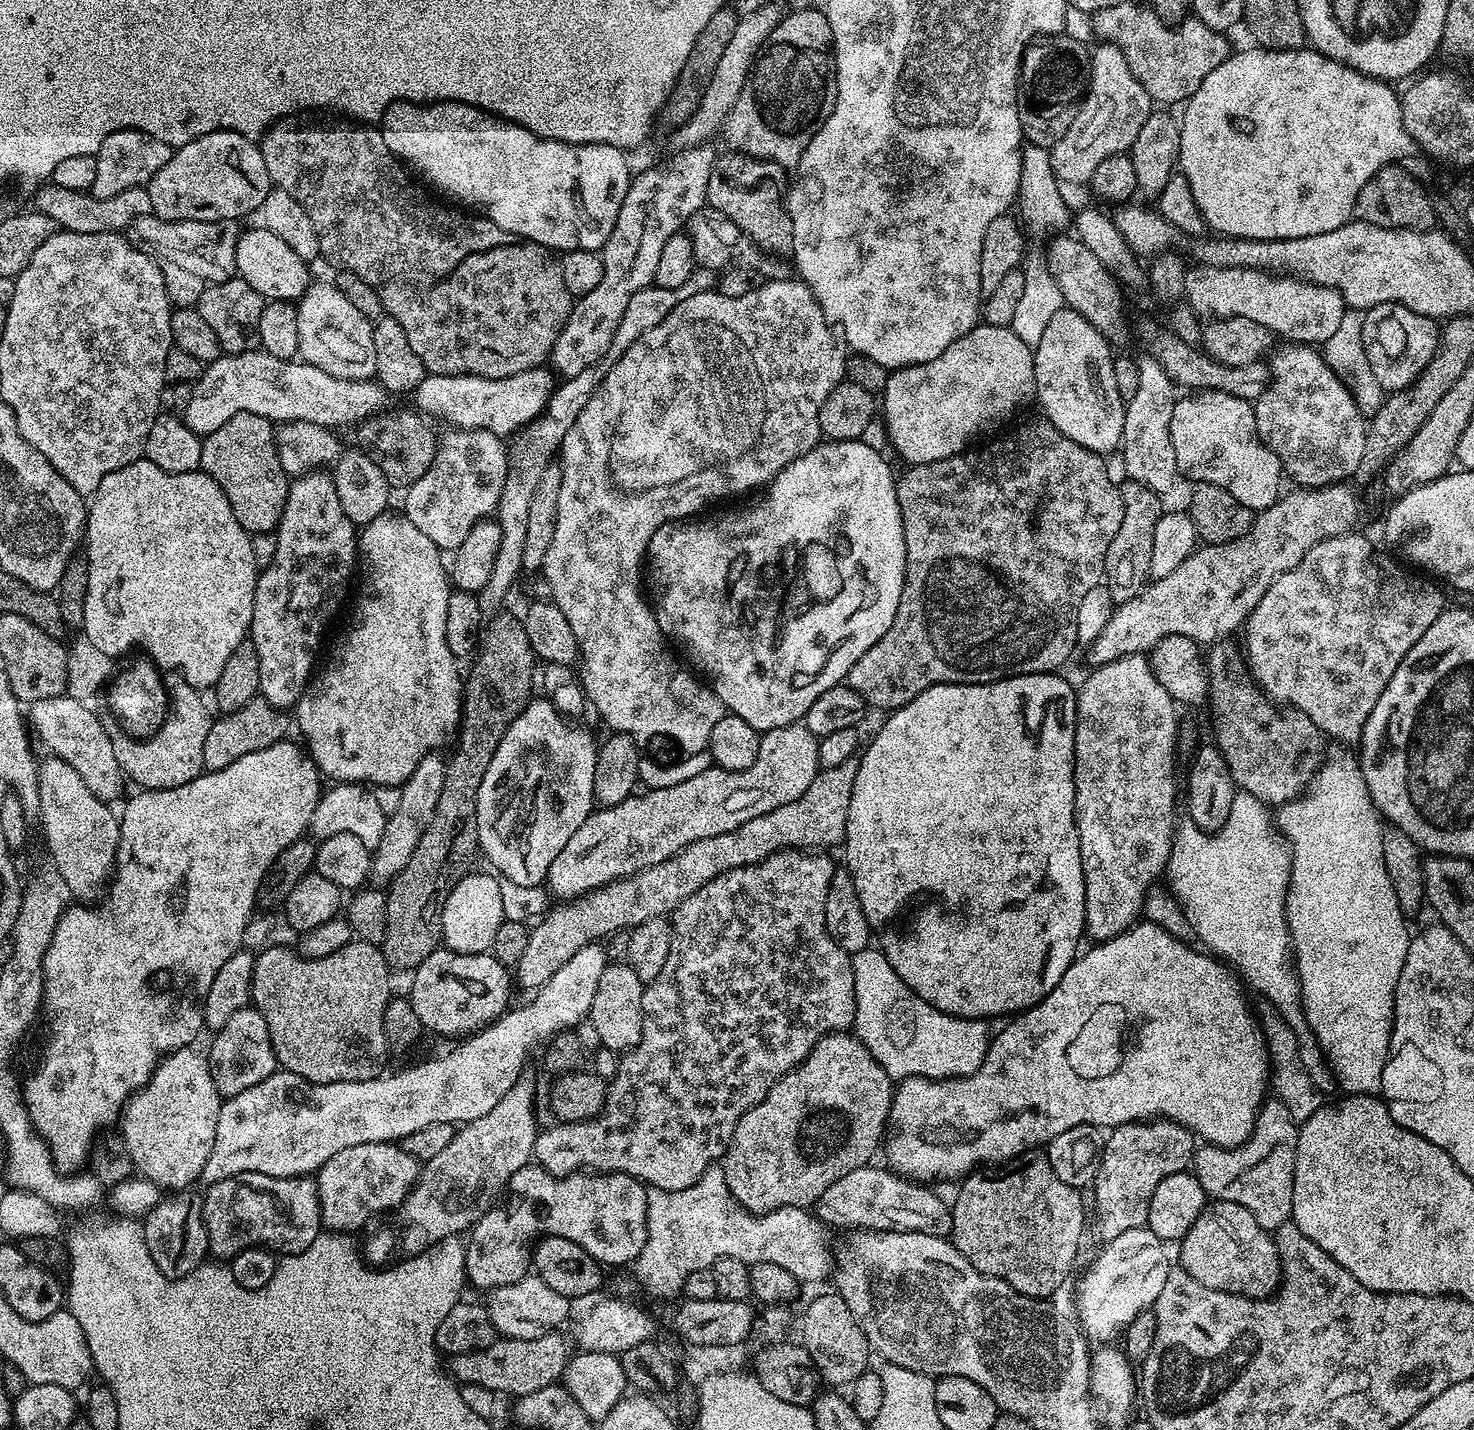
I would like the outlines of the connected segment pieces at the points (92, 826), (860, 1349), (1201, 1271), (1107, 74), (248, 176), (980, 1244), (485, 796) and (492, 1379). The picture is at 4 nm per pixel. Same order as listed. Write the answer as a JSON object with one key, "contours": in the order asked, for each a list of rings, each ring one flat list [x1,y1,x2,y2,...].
{"contours":[[[45,755,45,760,39,761,40,796,38,806,41,810,42,824,44,826,44,840,48,843,50,863,62,874,69,893,76,896,80,902,96,902,100,895,106,892,106,885,113,875,116,866,116,851,120,845,120,821,117,813,112,813,105,801,94,798,90,794,90,786,82,782,78,770,66,762,62,762,54,755]],[[829,1290,828,1293,816,1297,805,1308,800,1340,810,1354,821,1379,831,1387,840,1388,842,1384,851,1385,869,1367,868,1338,845,1300,835,1291]],[[1212,1200,1202,1214,1198,1214,1194,1226,1190,1226,1184,1239,1179,1241,1178,1248,1179,1267,1184,1268,1194,1282,1210,1286,1210,1290,1263,1298,1273,1295,1282,1283,1280,1255,1273,1233,1263,1228,1256,1215,1246,1210,1246,1206]],[[1107,42,1097,45,1090,52,1088,91,1080,102,1080,110,1070,122,1066,134,1062,134,1050,149,1056,179,1065,185,1087,185,1094,170,1098,170,1098,165,1106,162,1106,158,1125,155,1147,116,1154,111,1154,101,1146,94,1142,82,1130,74,1122,50]],[[208,132,204,136,194,138,188,144,181,144,173,151,172,157,157,173,155,173,151,180,146,185,148,193,150,194,150,206,153,213,163,220,197,220,198,222,214,222,220,224,221,222,240,222,243,216,248,216,252,211,263,209,264,199,270,187,268,178,268,171,266,170,266,162,262,162,262,154,259,147,249,137,243,136,240,132]],[[1040,1150,1025,1152,1003,1166,977,1170,963,1177,960,1186,956,1201,953,1199,950,1204,950,1243,979,1272,1006,1282,1018,1294,1055,1297,1055,1292,1067,1282,1080,1252,1080,1239,1084,1236,1083,1195,1054,1174,1054,1166]],[[533,698,529,700,522,710,522,714,518,718,514,718,510,730,506,730,502,742,498,742,498,750,494,750,494,758,490,758,490,766,486,766,486,778,482,778,482,786,478,790,479,851,482,853,483,859,485,856,497,868,495,871,505,881,516,884,518,887,543,885,548,878,550,862,554,862,554,858,558,858,558,850,562,850,562,846,566,846,566,842,570,842,570,837,574,835,574,830,578,830,578,826,582,826,582,822,586,822,586,818,592,815,594,811,592,795,594,794,594,766,596,765,598,744,597,741,592,741,592,736,586,729,575,728,572,724,574,723,569,722,557,712,551,699,544,698,544,700,539,700,539,698]],[[555,1330,529,1340,497,1338,493,1344,486,1346,486,1350,474,1350,451,1357,446,1368,457,1385,486,1386,486,1390,497,1394,505,1392,509,1398,534,1394,534,1390,542,1390,563,1377,570,1351,562,1333]]]}

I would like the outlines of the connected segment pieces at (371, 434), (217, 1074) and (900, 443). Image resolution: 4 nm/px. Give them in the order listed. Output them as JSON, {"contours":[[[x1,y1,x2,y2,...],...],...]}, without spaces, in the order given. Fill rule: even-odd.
{"contours":[[[384,410,375,416,369,416,367,420,355,425,357,440,355,443,382,470,388,485,396,490,398,488,407,490,414,482,418,482,418,478,426,472,430,462,434,462,438,438,428,429,429,421,419,411,388,411]],[[254,1006,242,1008,230,1017,230,1022,215,1033,212,1049,206,1052,208,1069,214,1078,214,1086,221,1097,242,1094,242,1090,250,1090,250,1086,258,1086,270,1074,278,1071,274,1046,270,1042,270,1030,266,1030,266,1018]],[[980,322,962,334,958,342,950,342,950,346,946,346,938,358,889,371,882,393,882,420,884,416,888,440,893,450,905,460,905,465,929,464,965,451,971,445,968,443,979,432,986,431,991,424,1010,415,1019,404,1026,403,1028,399,1031,401,1035,394,1033,349,1022,342,1022,338,1018,338,1011,327,1003,328]]]}

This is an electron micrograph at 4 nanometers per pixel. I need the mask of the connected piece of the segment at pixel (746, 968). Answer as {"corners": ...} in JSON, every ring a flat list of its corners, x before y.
{"corners":[[786,848,782,852,775,852,762,862,735,868,729,872,718,874,710,882,706,882,694,894,671,913,672,945,670,954,666,958,666,966,662,966,662,974,658,978,647,981,642,1010,642,1038,638,1046,623,1053,619,1057,616,1076,607,1081,608,1093,604,1099,602,1109,592,1120,583,1120,577,1124,553,1123,553,1128,537,1131,532,1155,535,1163,545,1168,555,1176,571,1176,581,1170,595,1170,597,1173,621,1172,627,1176,634,1176,645,1185,661,1188,662,1190,686,1190,686,1186,694,1186,698,1178,707,1168,723,1161,728,1143,734,1138,734,1130,746,1114,762,1098,766,1098,768,1091,774,1087,777,1080,781,1080,792,1068,797,1068,814,1050,814,1046,823,1036,832,1032,843,1032,854,1025,856,1013,856,999,854,998,854,970,852,957,849,952,842,950,834,938,826,930,826,894,830,894,832,879,837,865,832,864,828,854,817,854,812,850]]}

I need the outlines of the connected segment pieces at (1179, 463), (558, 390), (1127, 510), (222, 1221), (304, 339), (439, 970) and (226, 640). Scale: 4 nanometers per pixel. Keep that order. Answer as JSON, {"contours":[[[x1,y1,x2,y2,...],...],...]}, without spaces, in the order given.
{"contours":[[[1193,391,1191,394,1184,394,1172,406,1170,442,1174,446,1177,473,1183,479,1185,476,1185,481,1222,486,1222,490,1234,494,1234,498,1238,498,1242,506,1252,509,1253,513,1263,512,1265,508,1274,506,1274,502,1282,495,1280,460,1264,445,1256,432,1256,409,1247,400,1216,391]],[[598,363,560,382,564,384,557,383,553,387,552,396,547,406,544,407,544,411,530,424,519,429,507,445,508,473,494,513,495,519,499,520,502,526,502,546,498,546,498,558,494,558,494,570,490,574,490,582,477,593,479,609,486,622,494,619,500,611,503,611,512,583,522,576,524,565,522,549,526,542,530,501,534,490,538,487,538,481,542,479,542,470,546,470,546,466,553,463,554,457,559,453,560,443,566,438,570,426,574,426,578,414,582,414,586,402,590,402,590,398,604,381,605,371,605,365]],[[1127,479,1119,489,1123,502,1123,522,1110,542,1104,563,1104,584,1110,590,1113,605,1126,602,1143,591,1149,577,1155,527,1164,513,1161,495,1142,486,1137,480]],[[243,1172,207,1185,206,1191,202,1199,208,1250,217,1261,231,1261,247,1248,267,1248,269,1252,284,1256,298,1254,322,1231,316,1181,307,1176]],[[313,279,309,283,304,295,300,297,297,307,297,326,298,326,298,348,299,359,310,366,318,366,318,370,326,370,326,374,334,374,334,378,346,378,347,380,370,380,376,374,376,359,374,358,374,334,372,333,373,321,366,319,363,314,352,305,346,297,343,296,342,290,336,288,335,283,324,280]],[[441,946,430,954,430,958,423,960,411,976,410,999,414,1014,418,1014,429,1033,467,1038,509,1011,513,977,509,969,488,952,460,954]],[[146,459,135,460,130,466,122,466,122,470,114,470,114,474,106,474,91,497,86,508,86,548,88,544,88,569,90,570,90,586,86,590,85,618,82,625,82,636,89,639,102,654,119,658,137,644,145,648,147,655,161,669,176,672,190,686,199,690,211,689,218,682,218,674,230,659,230,654,238,650,240,643,249,639,251,616,254,614,256,594,256,578,258,569,254,562,252,536,241,526,238,518,234,518,234,510,230,510,230,502,226,502,226,494,204,471,187,472,186,474,170,474,166,470,158,470,154,462]]]}

